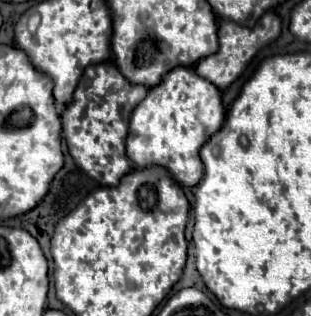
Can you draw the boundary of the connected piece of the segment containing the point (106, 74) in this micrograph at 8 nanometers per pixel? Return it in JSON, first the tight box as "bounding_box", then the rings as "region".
{"bounding_box":[61,61,147,185],"region":[[[111,61],[89,65],[73,93],[73,101],[61,115],[63,139],[75,163],[99,185],[117,185],[119,179],[133,169],[125,155],[125,137],[131,111],[147,95],[145,85],[129,83]]]}

